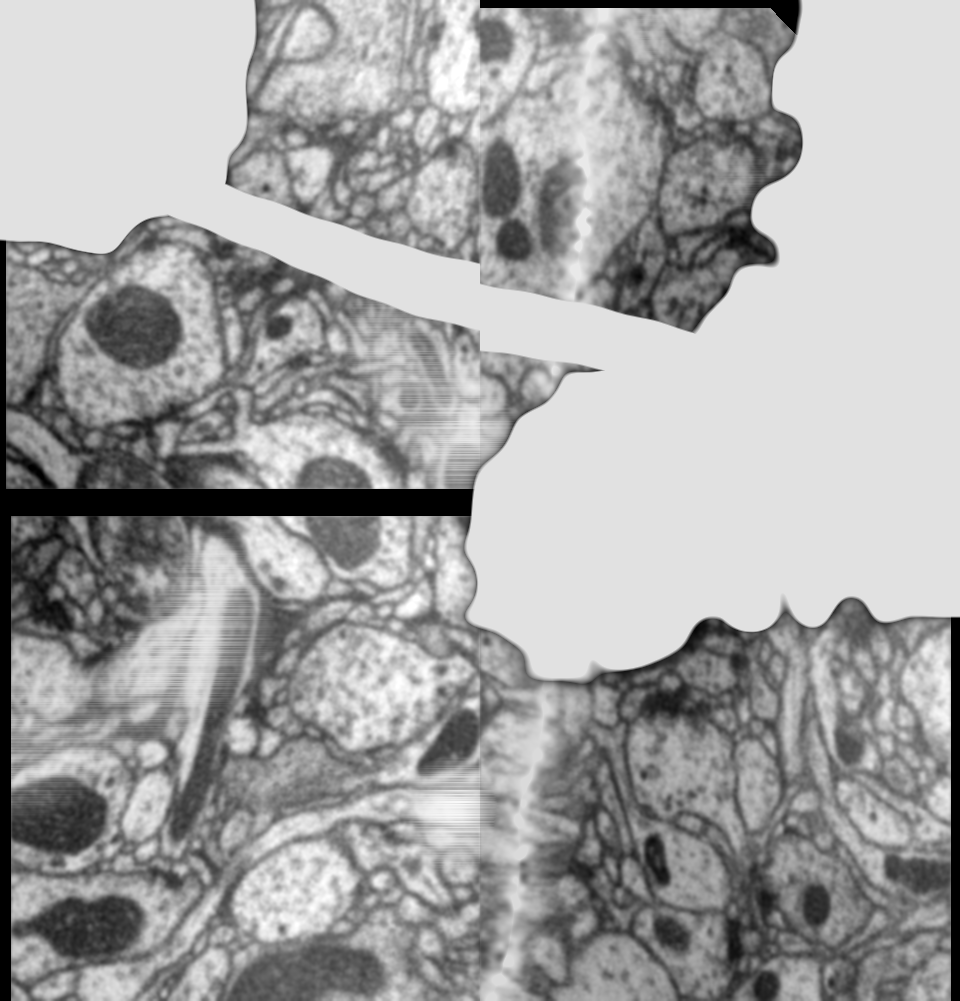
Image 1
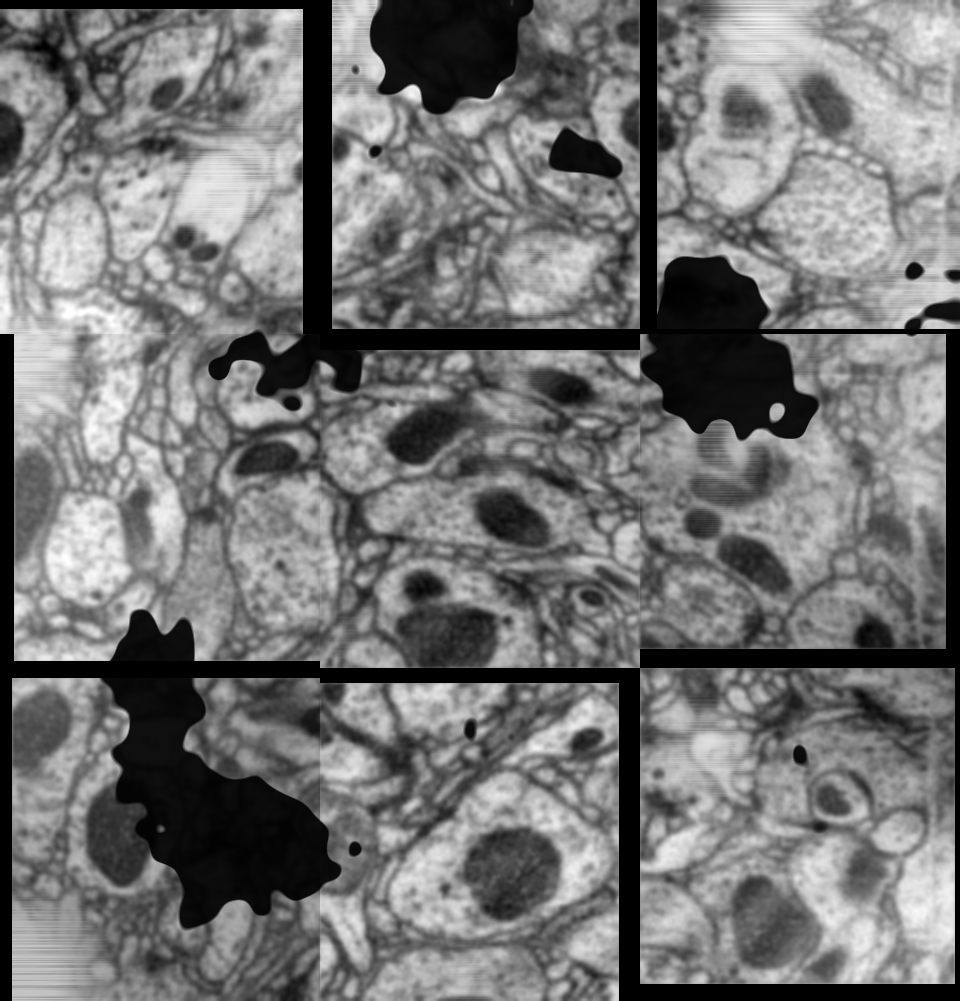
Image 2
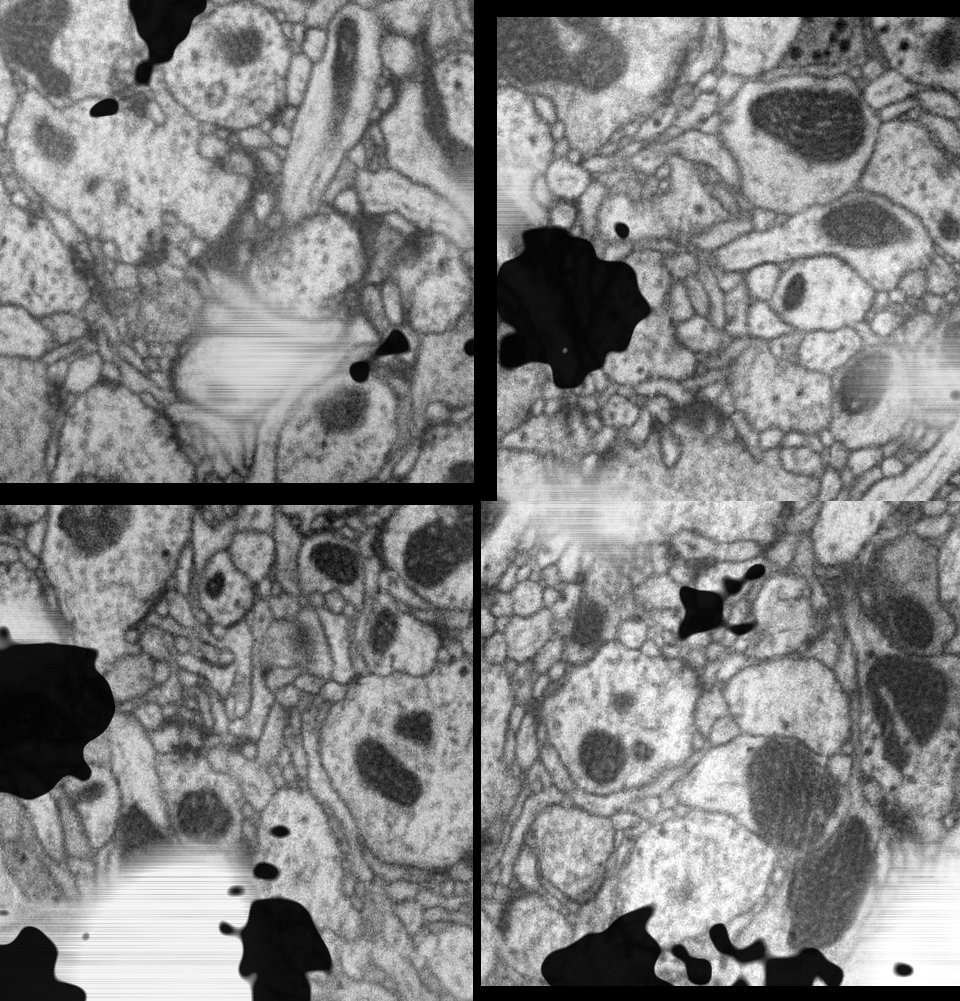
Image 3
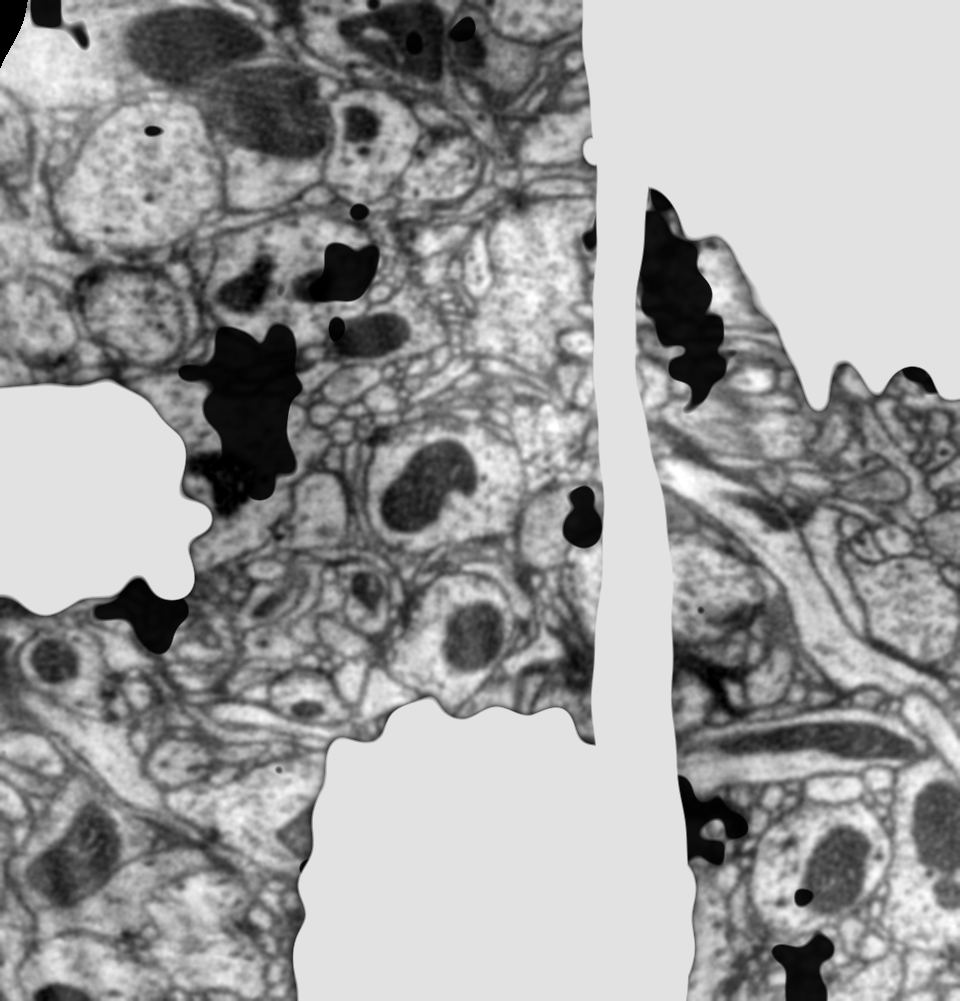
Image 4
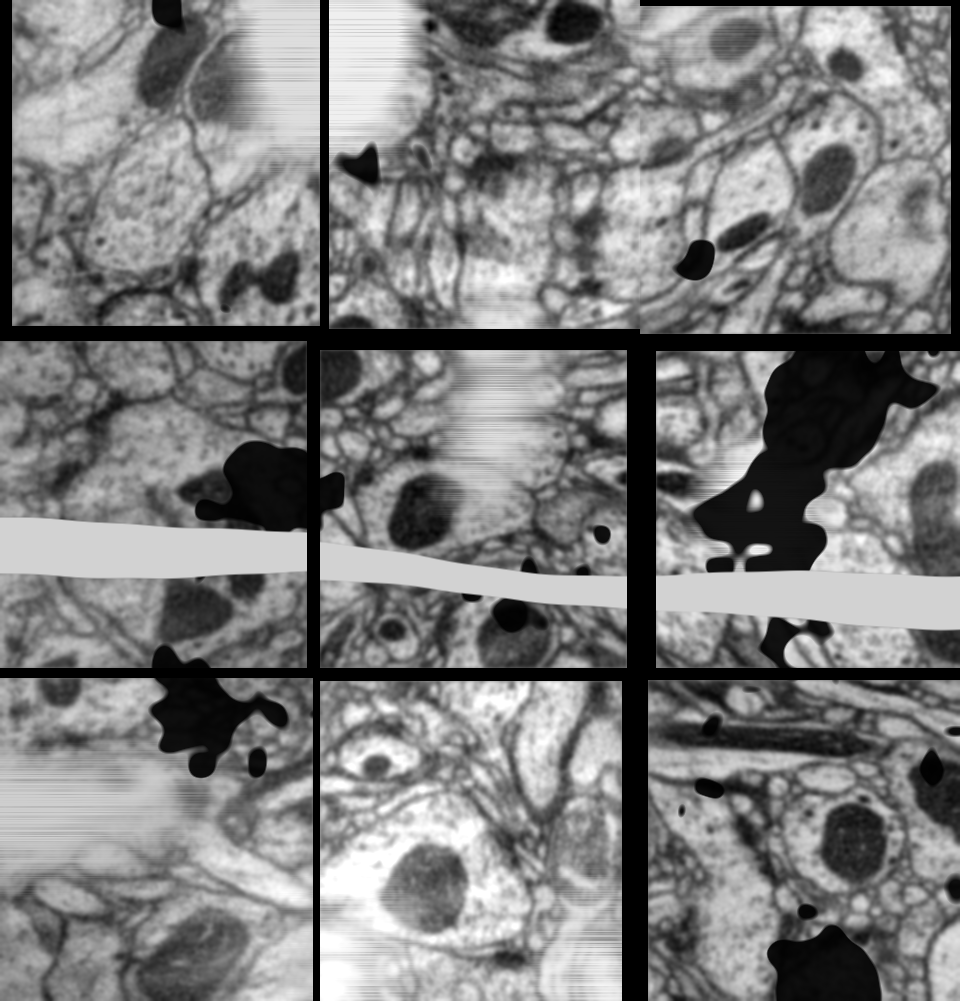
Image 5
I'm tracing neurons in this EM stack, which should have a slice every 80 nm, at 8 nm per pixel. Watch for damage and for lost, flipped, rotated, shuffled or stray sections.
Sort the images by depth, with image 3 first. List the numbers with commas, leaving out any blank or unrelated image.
3, 4, 5, 1, 2

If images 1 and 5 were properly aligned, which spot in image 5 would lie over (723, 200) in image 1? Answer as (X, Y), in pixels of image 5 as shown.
(162, 318)

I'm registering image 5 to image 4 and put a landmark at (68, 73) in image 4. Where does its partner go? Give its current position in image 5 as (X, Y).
(78, 131)

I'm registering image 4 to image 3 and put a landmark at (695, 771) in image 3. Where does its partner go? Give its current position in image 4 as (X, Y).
(260, 210)

